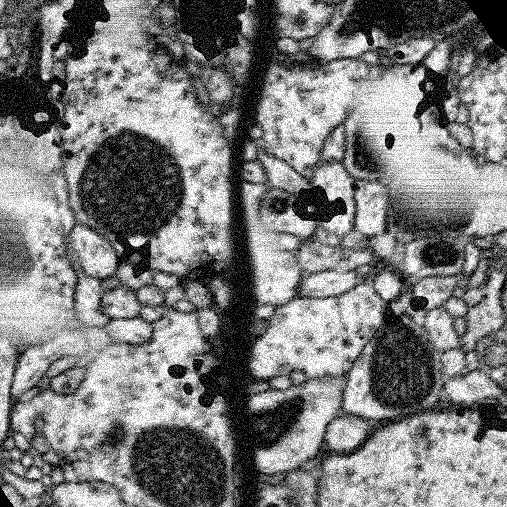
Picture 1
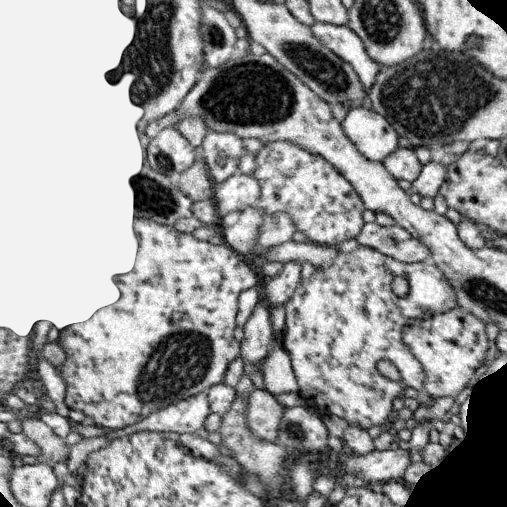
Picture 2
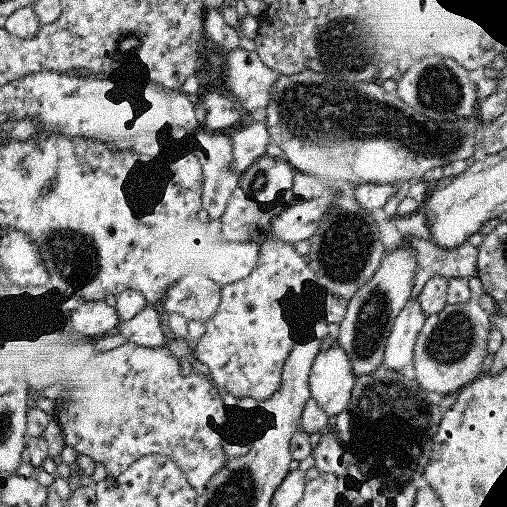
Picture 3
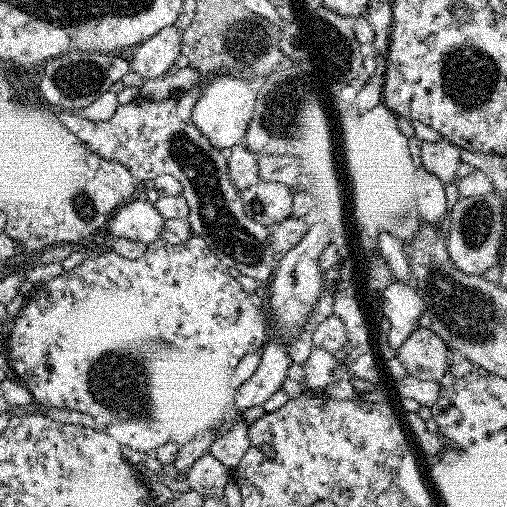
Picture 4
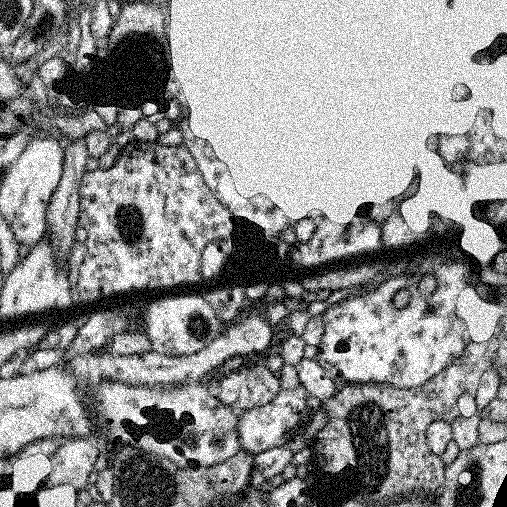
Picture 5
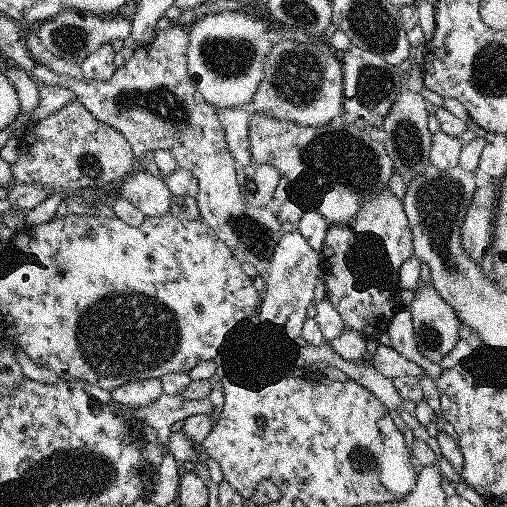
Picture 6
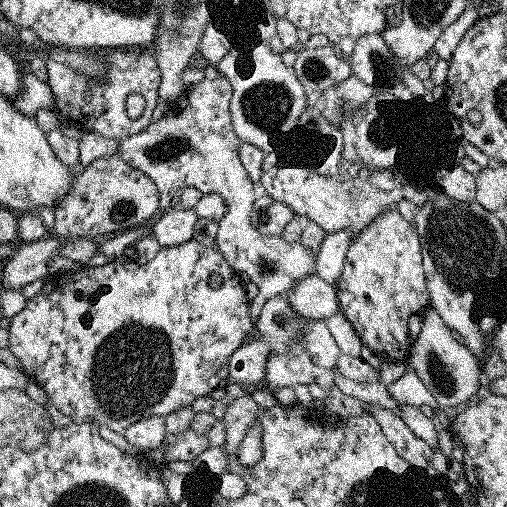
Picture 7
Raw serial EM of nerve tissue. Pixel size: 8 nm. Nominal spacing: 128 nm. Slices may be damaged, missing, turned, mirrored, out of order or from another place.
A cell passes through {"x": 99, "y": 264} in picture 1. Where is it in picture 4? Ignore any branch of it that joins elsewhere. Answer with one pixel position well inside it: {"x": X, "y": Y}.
{"x": 149, "y": 436}

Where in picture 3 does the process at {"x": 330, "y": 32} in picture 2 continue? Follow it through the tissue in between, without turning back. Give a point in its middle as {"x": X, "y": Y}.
{"x": 398, "y": 355}

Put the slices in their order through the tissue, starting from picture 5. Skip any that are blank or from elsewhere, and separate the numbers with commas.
5, 3, 2, 4, 6, 7, 1

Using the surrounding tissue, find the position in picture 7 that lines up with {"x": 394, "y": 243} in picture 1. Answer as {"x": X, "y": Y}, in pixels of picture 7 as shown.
{"x": 354, "y": 156}

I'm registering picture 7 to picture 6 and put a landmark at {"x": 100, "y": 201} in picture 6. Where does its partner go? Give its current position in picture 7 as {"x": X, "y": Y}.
{"x": 123, "y": 244}

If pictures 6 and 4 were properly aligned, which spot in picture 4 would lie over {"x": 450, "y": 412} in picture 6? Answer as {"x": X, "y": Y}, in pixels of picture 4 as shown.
{"x": 446, "y": 423}

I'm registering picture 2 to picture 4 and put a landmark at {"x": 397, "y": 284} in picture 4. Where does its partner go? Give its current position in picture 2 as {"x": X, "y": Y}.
{"x": 349, "y": 114}

